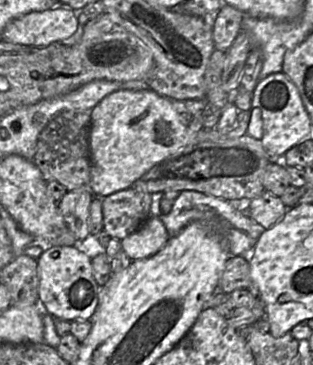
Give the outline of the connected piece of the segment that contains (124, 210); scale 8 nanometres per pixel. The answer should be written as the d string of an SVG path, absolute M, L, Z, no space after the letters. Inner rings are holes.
M128 188L102 198L103 230L122 240L150 216L152 194Z

